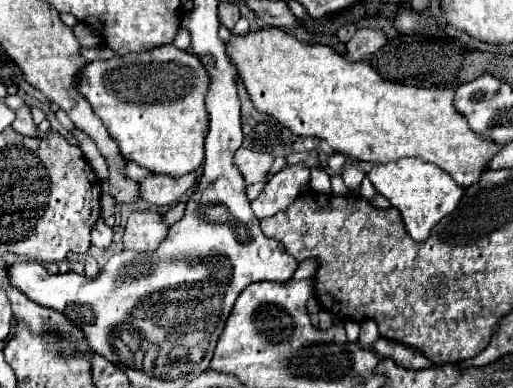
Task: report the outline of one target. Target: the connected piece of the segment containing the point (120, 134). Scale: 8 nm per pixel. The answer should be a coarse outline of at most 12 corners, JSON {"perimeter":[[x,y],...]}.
{"perimeter":[[165,44],[89,62],[77,90],[125,160],[203,158],[209,78]]}

